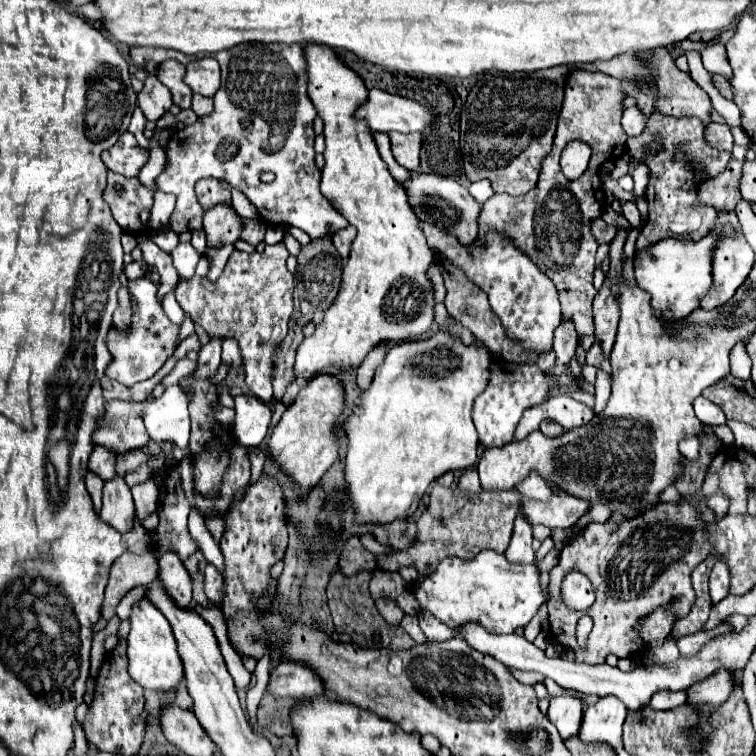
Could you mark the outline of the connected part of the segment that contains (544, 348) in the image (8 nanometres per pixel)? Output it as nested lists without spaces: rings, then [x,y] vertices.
[[[420,222],[420,228],[426,234],[428,246],[436,254],[446,254],[448,260],[458,264],[464,274],[488,294],[490,308],[500,318],[508,338],[520,342],[524,352],[546,354],[552,350],[554,330],[560,324],[558,292],[548,276],[544,276],[528,256],[524,256],[518,248],[514,248],[506,238],[496,232],[490,232],[486,242],[474,240],[472,246],[462,246],[454,236],[438,230],[428,222]]]

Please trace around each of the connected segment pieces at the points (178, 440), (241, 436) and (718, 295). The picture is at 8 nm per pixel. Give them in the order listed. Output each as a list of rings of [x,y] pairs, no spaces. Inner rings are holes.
[[[180,384],[168,386],[166,392],[158,398],[152,400],[144,412],[140,414],[146,426],[146,432],[150,436],[150,440],[162,444],[162,442],[170,442],[178,448],[188,448],[188,438],[190,438],[190,414],[188,414],[188,394],[182,390]]]
[[[236,396],[234,434],[242,446],[260,446],[270,428],[272,410],[258,398]]]
[[[720,212],[718,214],[718,220],[708,230],[708,236],[716,238],[716,244],[712,248],[712,288],[710,288],[708,296],[704,296],[704,300],[700,300],[700,306],[704,310],[720,308],[722,304],[726,304],[734,296],[736,288],[740,288],[740,284],[746,280],[748,272],[754,266],[754,252],[748,246],[748,242],[742,238],[742,230],[740,230],[740,222],[736,218],[736,212]],[[726,224],[730,224],[734,228],[732,234],[724,234],[722,232],[722,228]]]

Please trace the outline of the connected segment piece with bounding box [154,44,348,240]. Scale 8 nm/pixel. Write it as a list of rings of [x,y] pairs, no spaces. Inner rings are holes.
[[[240,44],[236,48],[216,52],[214,58],[220,62],[222,86],[214,94],[214,112],[198,118],[192,126],[174,130],[168,140],[166,168],[154,180],[156,190],[170,192],[178,198],[176,210],[170,218],[170,228],[180,234],[184,230],[194,232],[202,228],[202,206],[198,204],[194,184],[200,178],[218,178],[238,188],[256,208],[260,220],[268,226],[296,226],[304,230],[312,240],[324,238],[348,226],[346,218],[328,204],[320,192],[320,170],[314,164],[314,118],[316,108],[308,98],[308,74],[304,48],[300,44]],[[262,172],[274,172],[276,180],[270,184],[260,182]]]

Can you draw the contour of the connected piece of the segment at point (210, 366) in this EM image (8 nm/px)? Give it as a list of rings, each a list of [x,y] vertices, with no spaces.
[[[212,340],[200,350],[200,356],[198,356],[198,370],[192,374],[194,378],[202,378],[202,380],[208,380],[210,376],[216,374],[222,358],[220,358],[220,346],[222,346],[222,340]]]

